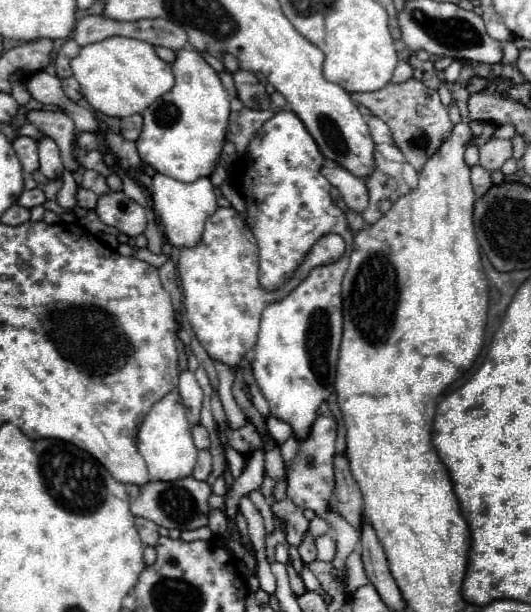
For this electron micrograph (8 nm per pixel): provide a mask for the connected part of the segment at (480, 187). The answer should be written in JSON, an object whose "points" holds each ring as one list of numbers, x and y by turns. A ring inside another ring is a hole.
{"points":[[473,166,471,168,471,184,473,184,473,190,475,190,477,198,481,198,493,186,489,172,481,170,481,166]]}

